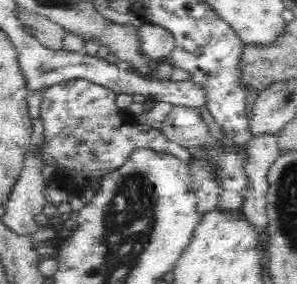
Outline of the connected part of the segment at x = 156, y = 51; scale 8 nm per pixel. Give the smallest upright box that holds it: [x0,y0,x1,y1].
[138,23,175,65]

